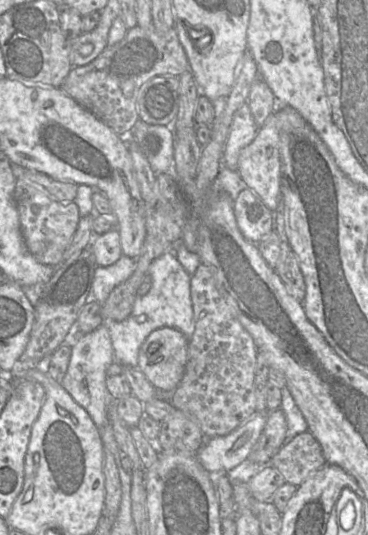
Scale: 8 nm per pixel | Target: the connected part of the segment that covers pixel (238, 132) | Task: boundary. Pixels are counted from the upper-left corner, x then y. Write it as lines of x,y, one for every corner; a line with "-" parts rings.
247,102
234,113
226,140
222,163
231,170
237,170
238,156
244,147
255,138
259,126
255,123

